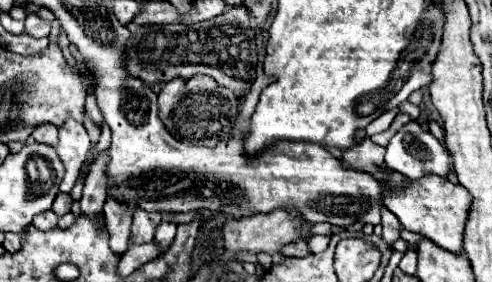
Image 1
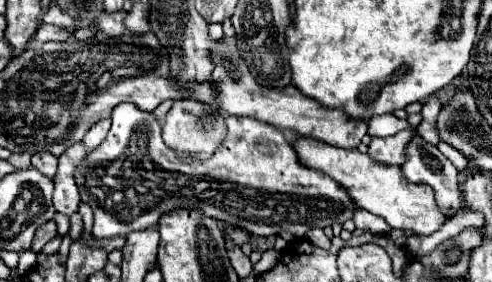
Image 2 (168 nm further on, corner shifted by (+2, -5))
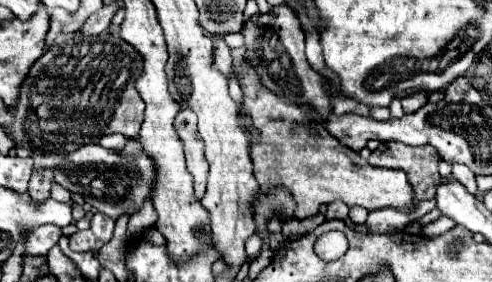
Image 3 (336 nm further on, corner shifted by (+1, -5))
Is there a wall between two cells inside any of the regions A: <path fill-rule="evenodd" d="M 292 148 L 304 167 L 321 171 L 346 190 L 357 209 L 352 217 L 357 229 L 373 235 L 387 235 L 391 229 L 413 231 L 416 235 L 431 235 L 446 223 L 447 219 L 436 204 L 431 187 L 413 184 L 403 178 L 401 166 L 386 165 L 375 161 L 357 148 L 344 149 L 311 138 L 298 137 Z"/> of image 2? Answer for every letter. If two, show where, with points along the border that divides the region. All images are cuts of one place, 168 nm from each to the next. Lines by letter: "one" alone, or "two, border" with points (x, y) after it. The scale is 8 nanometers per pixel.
A: two, border (357, 208), (362, 208), (379, 216), (391, 228)

